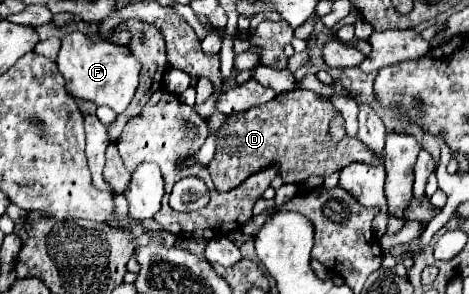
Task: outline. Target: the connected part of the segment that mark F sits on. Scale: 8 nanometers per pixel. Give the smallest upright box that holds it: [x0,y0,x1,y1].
[57,31,141,113]

